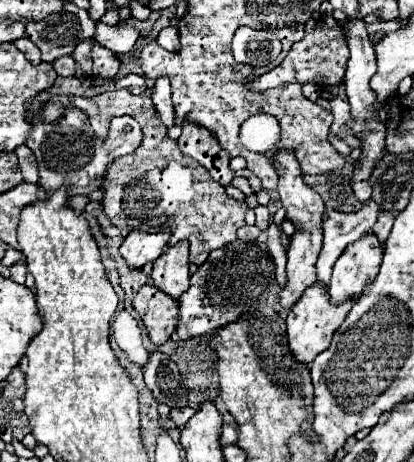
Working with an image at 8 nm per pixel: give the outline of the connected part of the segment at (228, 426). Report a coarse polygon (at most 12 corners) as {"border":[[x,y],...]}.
{"border":[[229,412],[223,414],[221,444],[237,442],[237,422]]}

